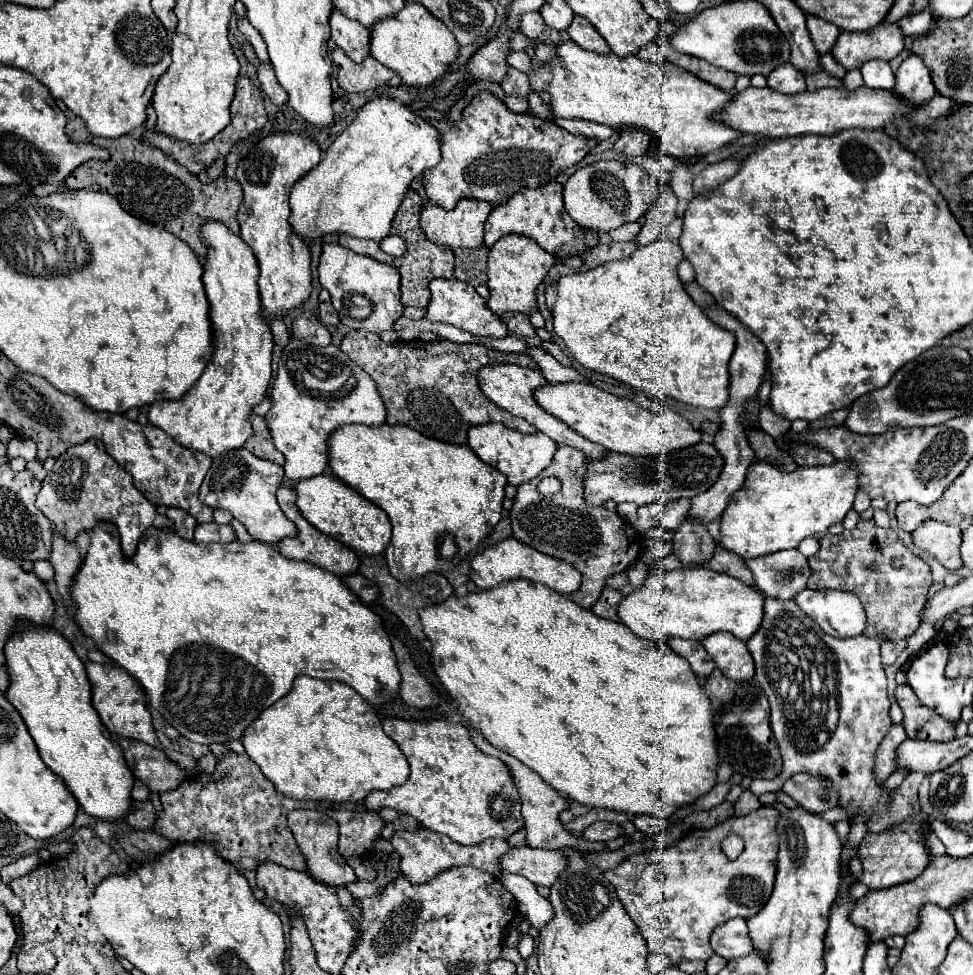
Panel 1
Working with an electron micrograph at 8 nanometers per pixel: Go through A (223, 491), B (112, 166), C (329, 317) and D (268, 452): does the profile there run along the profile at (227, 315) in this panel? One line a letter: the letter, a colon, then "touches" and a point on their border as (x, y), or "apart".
A: touches (222, 453)
B: touches (217, 221)
C: apart
D: touches (252, 429)

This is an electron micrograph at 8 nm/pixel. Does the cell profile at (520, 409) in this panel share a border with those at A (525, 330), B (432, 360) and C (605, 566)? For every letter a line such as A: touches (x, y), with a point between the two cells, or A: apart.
A: apart
B: touches (486, 395)
C: touches (574, 448)

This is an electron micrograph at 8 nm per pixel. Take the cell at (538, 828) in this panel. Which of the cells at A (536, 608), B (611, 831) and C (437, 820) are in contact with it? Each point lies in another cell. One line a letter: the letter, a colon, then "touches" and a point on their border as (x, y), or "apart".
A: touches (515, 757)
B: touches (592, 841)
C: touches (503, 763)

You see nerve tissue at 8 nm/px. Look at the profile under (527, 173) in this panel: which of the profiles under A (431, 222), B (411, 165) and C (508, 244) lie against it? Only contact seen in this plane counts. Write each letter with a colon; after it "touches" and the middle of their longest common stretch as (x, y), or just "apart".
A: touches (458, 201)
B: touches (439, 145)
C: apart

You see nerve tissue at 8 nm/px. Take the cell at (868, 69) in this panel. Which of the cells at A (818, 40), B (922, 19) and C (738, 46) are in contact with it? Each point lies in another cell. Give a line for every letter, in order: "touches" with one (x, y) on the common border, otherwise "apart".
A: apart
B: apart
C: apart

